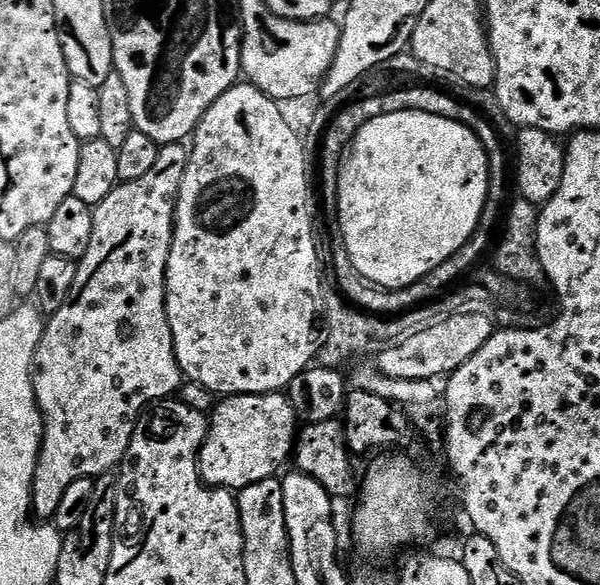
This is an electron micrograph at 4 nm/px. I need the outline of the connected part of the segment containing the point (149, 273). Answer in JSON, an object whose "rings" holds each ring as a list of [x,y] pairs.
{"rings":[[[172,144],[162,147],[157,156],[157,164],[141,180],[133,180],[116,186],[99,206],[94,207],[92,239],[89,240],[88,251],[78,263],[75,283],[72,284],[70,297],[54,311],[46,323],[43,339],[39,349],[35,351],[35,399],[39,401],[39,410],[43,413],[43,447],[39,450],[39,463],[35,469],[35,479],[31,489],[31,509],[34,517],[39,520],[51,520],[58,515],[61,500],[70,486],[82,483],[83,478],[94,480],[102,474],[110,474],[126,459],[127,449],[133,440],[135,425],[141,415],[152,404],[158,404],[170,399],[171,394],[180,389],[185,381],[185,375],[179,369],[179,361],[173,348],[173,332],[167,319],[167,261],[171,251],[171,241],[175,231],[175,202],[179,199],[181,176],[185,176],[188,151],[182,145]]]}

